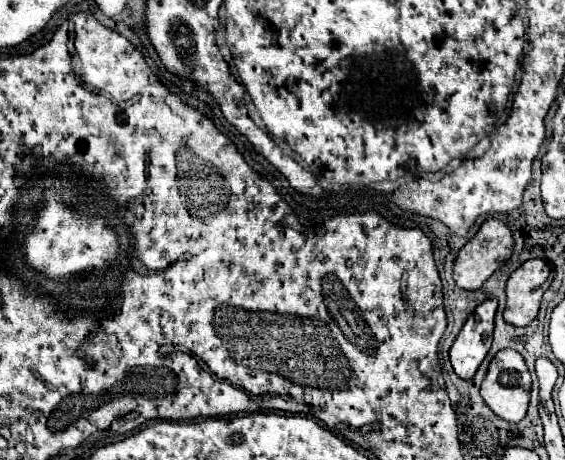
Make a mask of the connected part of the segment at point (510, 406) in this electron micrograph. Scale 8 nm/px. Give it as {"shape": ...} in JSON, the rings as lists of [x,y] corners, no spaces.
{"shape":[[[501,350],[497,356],[491,360],[487,376],[481,384],[481,398],[485,404],[503,420],[507,422],[521,422],[527,414],[527,404],[529,404],[529,392],[531,392],[531,376],[525,366],[525,360],[519,352],[515,350]]]}

